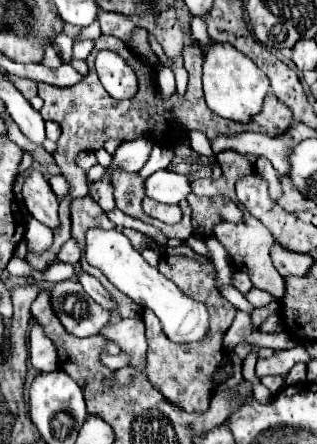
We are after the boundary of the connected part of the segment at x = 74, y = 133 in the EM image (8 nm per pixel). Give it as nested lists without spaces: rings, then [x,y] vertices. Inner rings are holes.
[[[101,36],[97,42],[95,42],[95,48],[93,52],[89,54],[87,58],[87,64],[89,64],[89,74],[85,76],[83,82],[75,84],[75,86],[67,86],[67,88],[59,88],[59,86],[51,86],[51,84],[39,84],[39,96],[43,98],[43,108],[41,108],[41,116],[45,120],[55,120],[59,122],[61,126],[61,138],[57,140],[57,150],[53,154],[55,162],[59,164],[59,168],[63,170],[63,176],[69,180],[71,184],[71,190],[69,194],[61,200],[59,204],[59,228],[53,232],[53,244],[41,252],[41,254],[35,254],[27,248],[27,260],[33,268],[37,270],[45,270],[49,264],[55,262],[55,256],[59,252],[59,248],[71,238],[71,220],[69,220],[69,202],[73,198],[79,198],[79,196],[87,196],[87,184],[81,182],[85,180],[83,178],[83,170],[75,164],[75,158],[79,152],[85,152],[85,150],[99,150],[103,148],[105,140],[109,140],[111,136],[117,136],[121,142],[125,140],[135,140],[139,136],[143,138],[149,138],[154,143],[167,144],[167,134],[172,142],[185,138],[187,132],[191,130],[199,130],[207,136],[207,140],[213,140],[221,134],[227,134],[227,136],[233,136],[233,134],[241,134],[241,132],[261,132],[261,134],[267,134],[267,136],[279,136],[283,132],[287,132],[287,126],[291,124],[291,118],[293,118],[293,112],[283,104],[279,102],[273,94],[267,94],[265,96],[265,102],[263,102],[263,108],[259,114],[255,114],[247,124],[241,124],[241,122],[231,122],[231,120],[223,120],[219,118],[217,114],[213,114],[211,110],[207,110],[207,104],[203,100],[203,90],[201,90],[201,64],[203,64],[203,50],[199,46],[193,46],[193,44],[185,44],[183,48],[183,64],[189,72],[189,84],[187,84],[187,92],[183,96],[179,96],[177,92],[165,100],[157,88],[157,70],[153,66],[147,66],[143,64],[137,56],[135,56],[135,74],[137,74],[137,80],[139,80],[139,92],[129,98],[129,100],[115,100],[111,98],[105,88],[101,86],[97,74],[95,74],[95,56],[99,50],[115,50],[113,42],[121,42],[119,38],[115,36]]]

